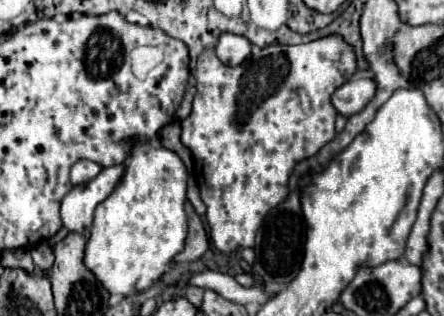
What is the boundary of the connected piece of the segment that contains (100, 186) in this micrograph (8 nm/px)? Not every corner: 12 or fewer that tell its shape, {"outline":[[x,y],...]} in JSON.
{"outline":[[103,168],[73,186],[61,202],[61,222],[83,232],[93,212],[123,176]]}

